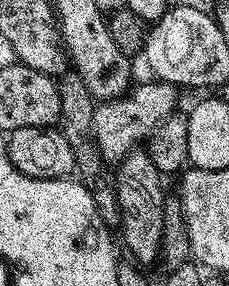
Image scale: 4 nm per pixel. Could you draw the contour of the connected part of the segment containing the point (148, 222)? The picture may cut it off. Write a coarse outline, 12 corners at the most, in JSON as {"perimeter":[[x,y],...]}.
{"perimeter":[[144,151],[115,170],[118,229],[141,266],[157,264],[162,175]]}

